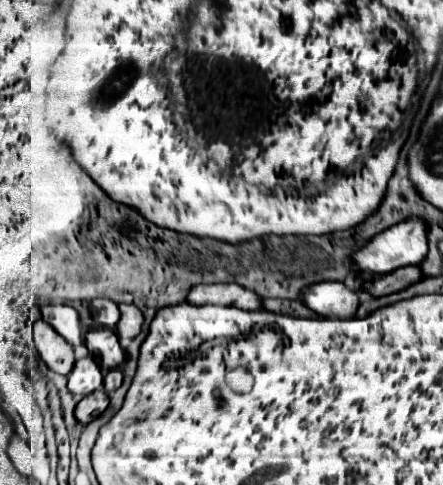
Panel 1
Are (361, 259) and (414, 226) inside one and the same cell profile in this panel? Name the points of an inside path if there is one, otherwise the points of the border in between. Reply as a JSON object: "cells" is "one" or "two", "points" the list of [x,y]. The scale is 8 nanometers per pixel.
{"cells":"one","points":[[412,224]]}

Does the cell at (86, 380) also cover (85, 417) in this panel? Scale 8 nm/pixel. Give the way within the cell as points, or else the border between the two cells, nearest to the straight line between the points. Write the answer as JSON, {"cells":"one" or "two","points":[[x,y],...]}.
{"cells":"two","points":[[78,402],[80,402],[80,400],[83,400],[85,397],[88,397],[88,394],[96,393],[96,390],[102,388]]}

